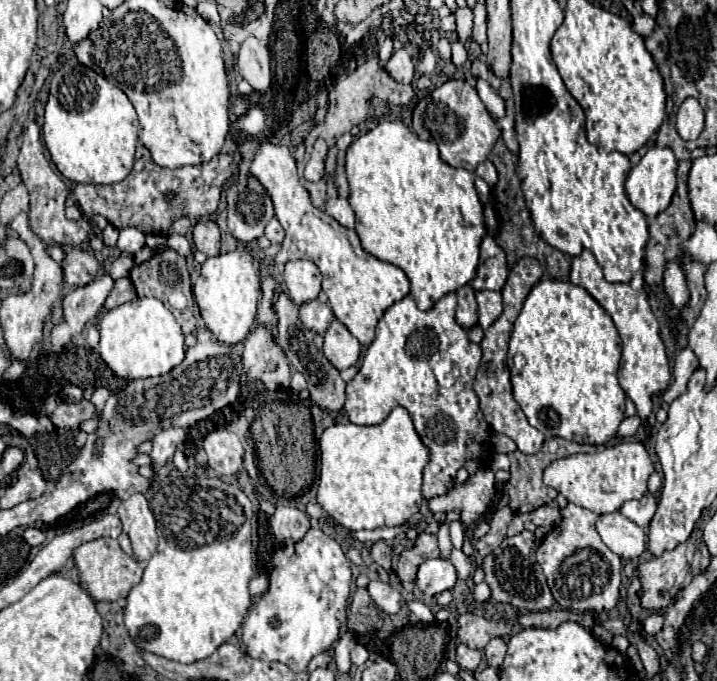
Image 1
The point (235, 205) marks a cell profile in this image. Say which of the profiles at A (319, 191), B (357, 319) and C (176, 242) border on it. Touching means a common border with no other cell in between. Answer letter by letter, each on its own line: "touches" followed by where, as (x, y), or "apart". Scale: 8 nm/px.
A: apart
B: touches (265, 190)
C: apart

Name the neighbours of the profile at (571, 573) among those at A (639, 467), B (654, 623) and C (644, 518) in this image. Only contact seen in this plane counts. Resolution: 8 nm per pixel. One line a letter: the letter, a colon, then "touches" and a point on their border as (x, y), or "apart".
A: touches (584, 507)
B: apart
C: apart

